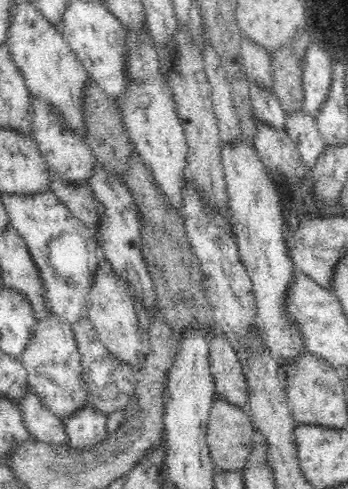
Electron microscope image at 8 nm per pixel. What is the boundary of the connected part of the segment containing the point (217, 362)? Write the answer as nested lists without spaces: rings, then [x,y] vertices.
[[[219,332],[209,343],[209,362],[215,384],[215,400],[242,407],[249,399],[247,377],[236,349]]]

